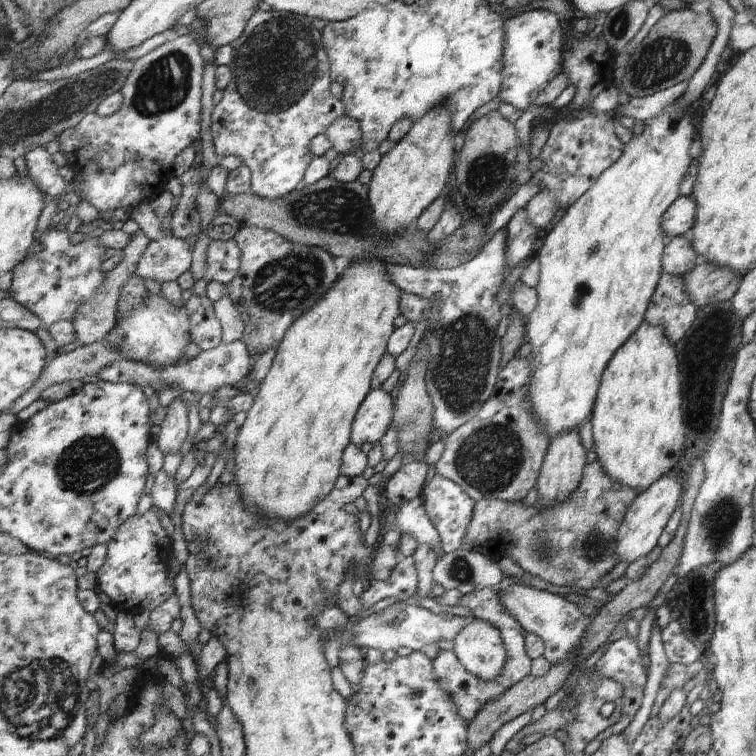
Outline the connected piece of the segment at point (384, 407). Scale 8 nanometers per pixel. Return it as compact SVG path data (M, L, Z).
M371 390L353 424L353 444L377 444L391 418L391 398L385 390Z

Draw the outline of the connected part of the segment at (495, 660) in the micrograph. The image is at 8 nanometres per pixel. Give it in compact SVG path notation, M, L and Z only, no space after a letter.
M469 618L469 622L457 632L451 652L467 672L485 682L499 676L505 664L505 646L501 632L487 620L479 618Z

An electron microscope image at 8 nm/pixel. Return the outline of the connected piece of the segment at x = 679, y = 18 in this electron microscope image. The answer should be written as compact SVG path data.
M691 8L667 12L657 24L651 26L647 36L629 52L627 66L621 76L621 92L629 98L645 98L669 90L677 84L689 82L693 72L705 60L705 54L715 38L713 16L709 12L693 12Z

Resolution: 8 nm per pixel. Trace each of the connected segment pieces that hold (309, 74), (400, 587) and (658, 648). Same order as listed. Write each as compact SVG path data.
M261 8L243 32L243 36L233 42L235 60L231 62L233 80L227 86L223 100L215 106L213 112L213 142L217 156L235 154L241 158L245 166L253 172L253 190L255 194L277 200L295 192L305 176L313 160L313 140L325 134L337 120L347 118L349 110L343 100L337 100L331 94L333 84L333 68L329 60L329 52L323 46L323 32L317 30L311 16L299 16L295 12L277 12L269 8Z
M413 556L401 558L387 582L371 582L369 586L365 586L365 592L361 594L361 608L373 606L385 596L403 600L411 594L417 594L417 586L419 586L419 576L417 576Z
M655 618L651 622L651 632L649 632L649 642L647 642L647 656L649 656L649 668L647 668L647 684L643 688L643 702L641 702L641 706L639 706L633 722L623 732L627 736L629 744L639 736L641 728L645 726L647 718L651 716L651 708L655 704L661 678L663 678L663 674L665 674L665 670L669 666L669 660L665 656L663 642L661 642L661 630L659 630Z

